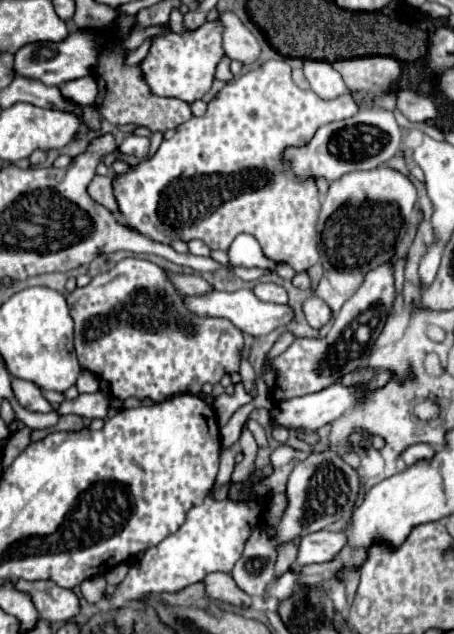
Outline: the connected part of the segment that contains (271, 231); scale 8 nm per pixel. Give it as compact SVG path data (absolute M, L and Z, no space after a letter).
M270 59L260 69L226 83L218 97L208 103L206 115L182 123L172 139L160 143L152 159L136 163L128 173L114 177L112 185L118 211L124 215L126 225L132 231L164 245L170 245L172 237L180 233L182 241L200 239L210 249L228 251L236 235L250 233L258 239L262 253L270 261L286 263L298 273L306 271L320 259L316 247L320 199L314 179L296 181L288 167L282 165L282 151L288 145L308 143L316 127L348 119L356 115L356 111L358 107L350 95L340 95L330 101L320 99L314 91L304 91L292 81L290 65L284 59Z

